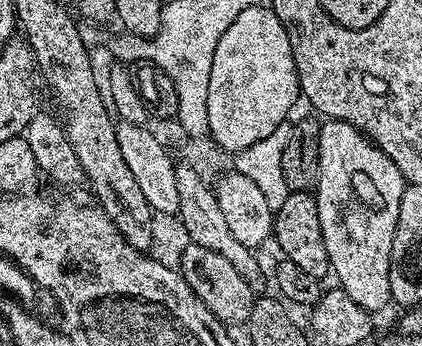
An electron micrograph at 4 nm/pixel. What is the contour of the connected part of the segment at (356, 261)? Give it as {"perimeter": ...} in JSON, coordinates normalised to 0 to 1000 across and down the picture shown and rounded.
{"perimeter":[[[773,344],[761,364],[756,387],[756,514],[746,564],[751,569],[751,592],[756,595],[756,653],[765,653],[765,699],[775,699],[775,734],[780,737],[780,769],[787,795],[799,795],[796,818],[832,861],[841,861],[841,873],[851,873],[851,884],[867,890],[872,902],[893,908],[915,876],[924,876],[922,850],[922,760],[927,757],[927,699],[936,688],[936,642],[945,642],[945,581],[955,575],[955,549],[962,526],[955,503],[945,503],[945,480],[936,480],[936,468],[927,468],[927,457],[917,457],[917,445],[908,445],[908,434],[889,425],[851,373],[832,364],[810,347]]]}

